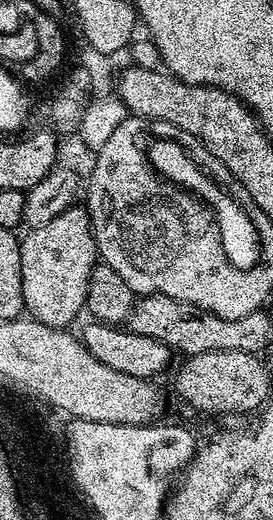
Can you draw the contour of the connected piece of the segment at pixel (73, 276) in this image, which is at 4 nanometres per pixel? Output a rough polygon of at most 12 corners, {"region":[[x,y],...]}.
{"region":[[87,207],[20,240],[24,312],[67,329],[98,263]]}

